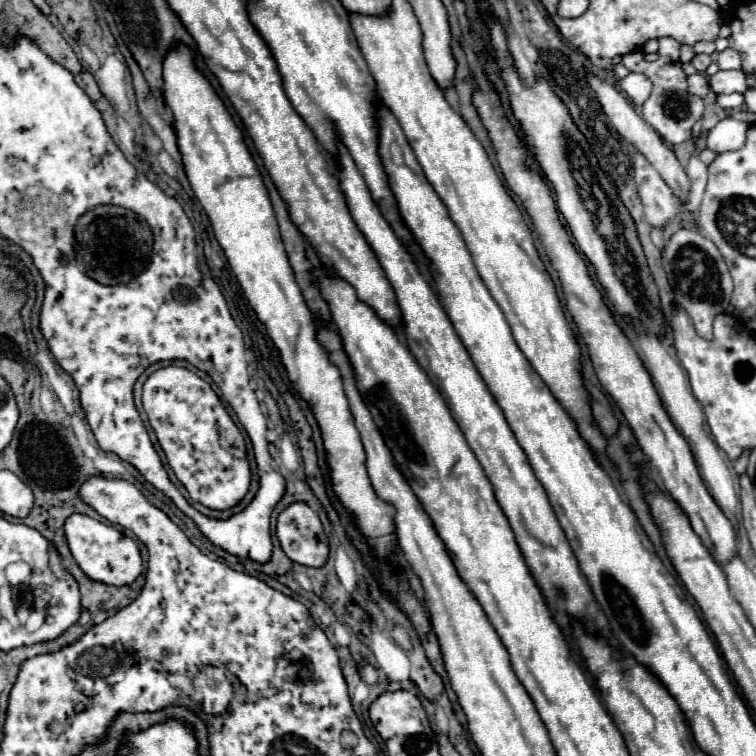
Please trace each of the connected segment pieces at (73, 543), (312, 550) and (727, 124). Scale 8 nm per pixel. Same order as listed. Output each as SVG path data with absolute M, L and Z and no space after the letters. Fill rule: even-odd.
M72 514L64 524L64 534L76 564L82 568L82 572L88 578L94 578L96 582L104 582L110 586L124 586L124 584L132 584L140 576L142 556L138 544L132 538L124 536L114 526L102 524L84 514Z
M294 502L280 512L276 536L290 560L302 566L324 566L328 558L328 538L318 514L306 502Z
M726 118L720 120L706 136L706 144L710 150L714 152L728 152L728 150L738 150L744 146L746 140L746 130L748 124L734 120L734 118Z

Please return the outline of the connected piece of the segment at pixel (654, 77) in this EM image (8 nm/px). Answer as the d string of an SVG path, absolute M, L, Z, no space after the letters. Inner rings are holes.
M660 38L660 50L658 50L658 60L656 62L646 62L642 52L632 52L622 56L622 64L630 72L646 74L652 80L652 94L650 98L642 104L642 118L648 122L662 140L668 144L682 144L692 136L692 126L694 122L702 116L704 112L704 102L698 96L688 94L686 86L686 72L682 70L680 62L680 44L674 38Z

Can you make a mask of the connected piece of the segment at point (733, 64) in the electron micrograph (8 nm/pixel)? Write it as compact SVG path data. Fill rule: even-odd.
M726 48L724 52L720 52L720 56L718 56L718 66L722 68L722 70L738 70L740 68L740 54L736 52L736 50L732 50L732 48Z

